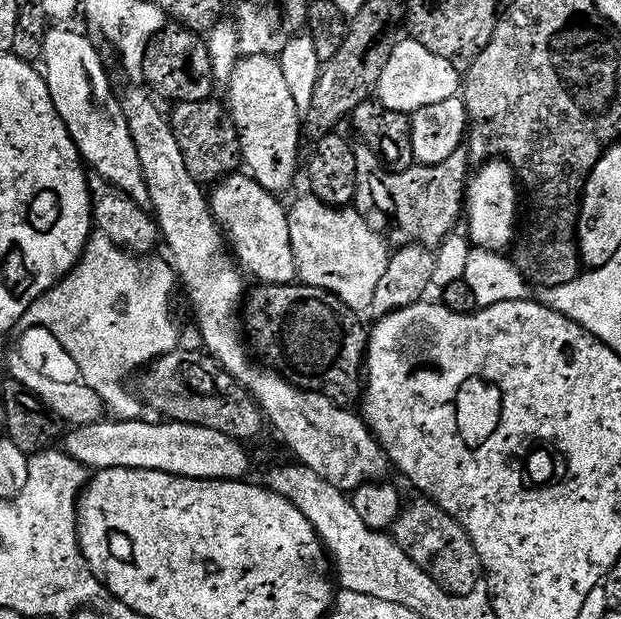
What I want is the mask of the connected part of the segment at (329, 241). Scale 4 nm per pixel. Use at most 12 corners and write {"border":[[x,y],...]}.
{"border":[[354,207],[287,214],[302,284],[370,310],[392,250]]}

